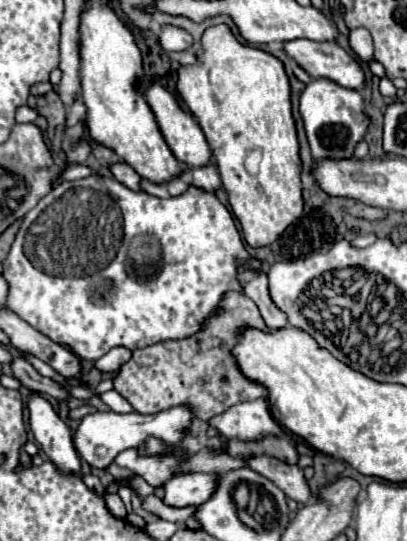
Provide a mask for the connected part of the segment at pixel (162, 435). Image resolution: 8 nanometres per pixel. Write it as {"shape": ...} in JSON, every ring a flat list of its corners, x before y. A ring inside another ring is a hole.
{"shape":[[174,406,174,410,164,410,158,414,94,412,94,414,88,414,82,418,80,428,74,432,74,446,76,446,78,454,82,456,82,460,86,460,90,466,106,468,108,464,112,464,112,460,118,452,140,446,150,436,162,440,168,446,180,444,180,440,184,438,184,432,192,424,192,418,194,416,192,416,190,406]]}

